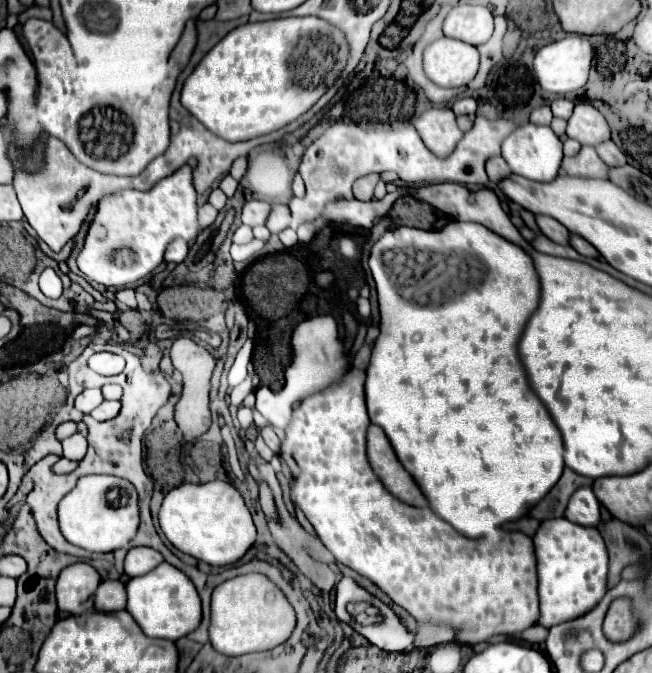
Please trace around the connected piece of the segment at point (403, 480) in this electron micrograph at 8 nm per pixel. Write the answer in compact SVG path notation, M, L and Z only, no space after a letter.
M371 424L367 432L367 456L369 456L369 464L373 466L381 482L389 488L389 492L393 492L393 496L413 506L429 506L417 482L399 462L387 434L375 424Z

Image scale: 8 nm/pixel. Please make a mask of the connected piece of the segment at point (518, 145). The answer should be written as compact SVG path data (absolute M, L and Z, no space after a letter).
M523 124L515 132L511 132L503 140L503 154L505 162L513 170L513 174L519 174L523 178L535 180L535 182L551 182L557 176L557 170L563 160L561 140L551 132L549 126L535 126L535 124Z

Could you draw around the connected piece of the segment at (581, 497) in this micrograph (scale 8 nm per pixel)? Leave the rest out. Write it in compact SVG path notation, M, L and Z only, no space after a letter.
M579 488L569 498L565 518L581 526L597 526L601 520L601 504L591 488Z

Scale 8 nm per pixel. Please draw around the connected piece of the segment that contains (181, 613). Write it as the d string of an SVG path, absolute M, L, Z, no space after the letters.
M163 562L149 574L131 578L127 582L127 610L135 618L135 622L141 626L141 630L151 638L167 638L167 640L179 640L193 632L201 624L201 598L195 590L195 584L189 576L185 576L175 566Z

